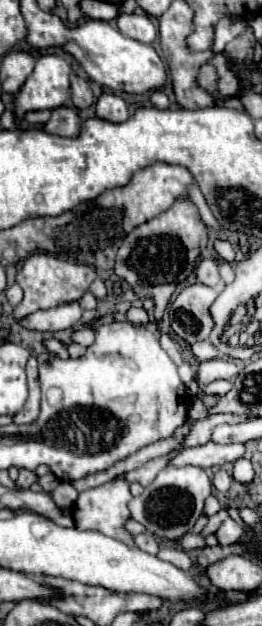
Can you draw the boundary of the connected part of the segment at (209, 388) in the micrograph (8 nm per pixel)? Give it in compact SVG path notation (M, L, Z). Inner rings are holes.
M214 381L204 387L206 395L226 395L230 391L230 381Z

